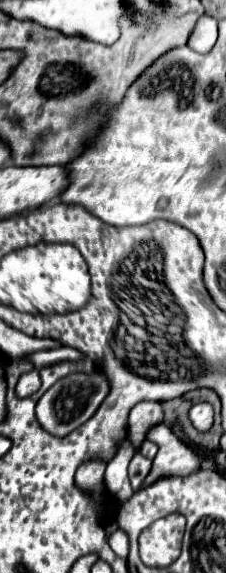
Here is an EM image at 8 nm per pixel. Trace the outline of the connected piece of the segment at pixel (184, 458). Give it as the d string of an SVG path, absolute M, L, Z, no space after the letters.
M164 423L152 427L148 431L148 439L158 445L158 455L152 461L152 469L142 483L142 489L158 479L166 479L170 475L186 477L202 469L204 457L188 443L180 441Z

